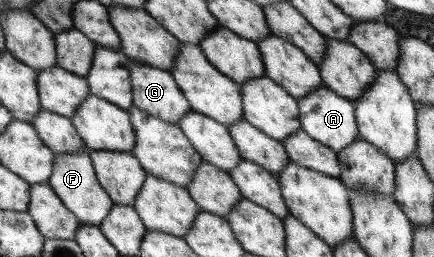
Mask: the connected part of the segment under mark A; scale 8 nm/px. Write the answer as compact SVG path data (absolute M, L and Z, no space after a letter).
M325 85L316 87L304 97L296 99L296 101L299 109L300 130L320 145L329 147L335 154L359 137L353 102L336 95Z

